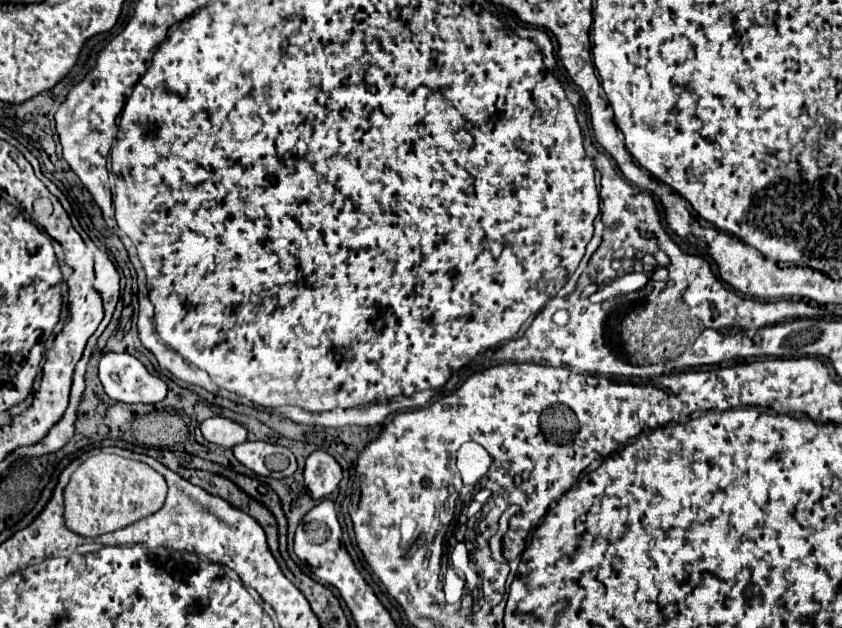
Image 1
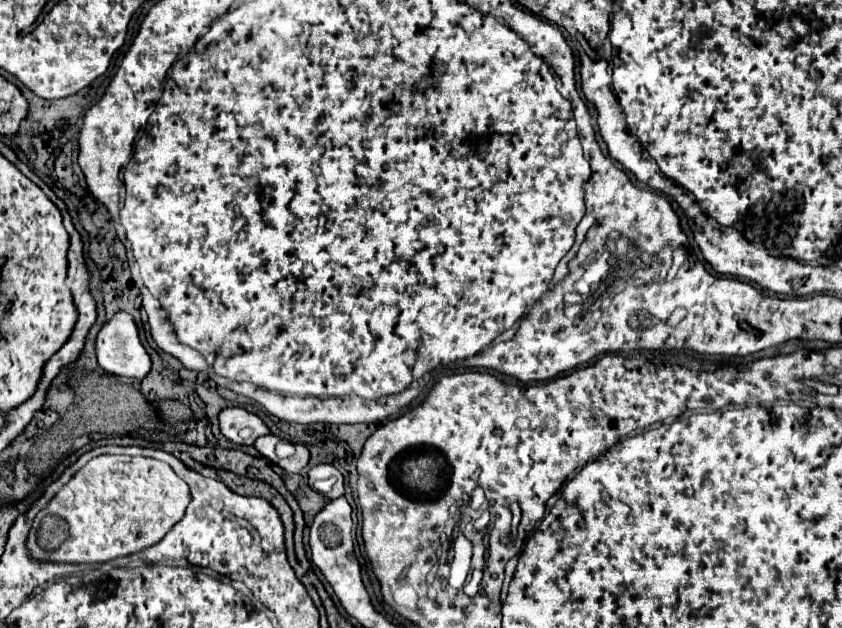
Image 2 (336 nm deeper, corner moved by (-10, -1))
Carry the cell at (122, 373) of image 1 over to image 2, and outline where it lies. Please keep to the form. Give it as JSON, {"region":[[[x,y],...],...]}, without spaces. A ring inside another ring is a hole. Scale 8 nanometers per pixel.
{"region":[[[116,312],[110,320],[106,320],[96,336],[96,356],[100,368],[104,368],[108,374],[126,376],[126,378],[144,378],[150,372],[150,356],[144,350],[138,328],[134,324],[134,318],[128,312]]]}

